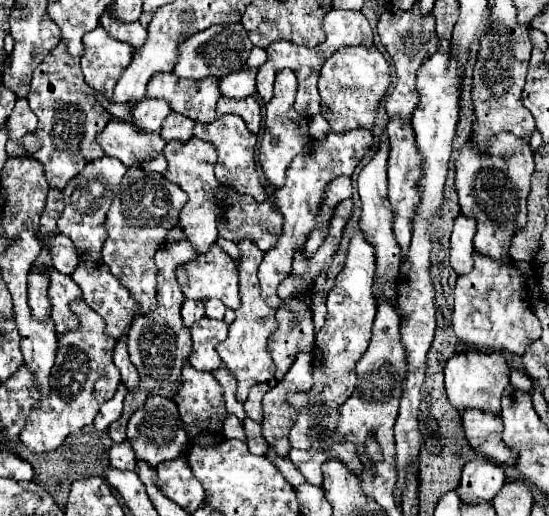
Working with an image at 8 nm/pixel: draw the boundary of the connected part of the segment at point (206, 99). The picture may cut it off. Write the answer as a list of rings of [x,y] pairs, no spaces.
[[[155,74],[147,84],[147,96],[159,98],[171,104],[171,108],[179,114],[195,122],[213,122],[215,104],[219,100],[219,78],[203,78],[203,80],[187,80],[175,78],[175,74]]]

